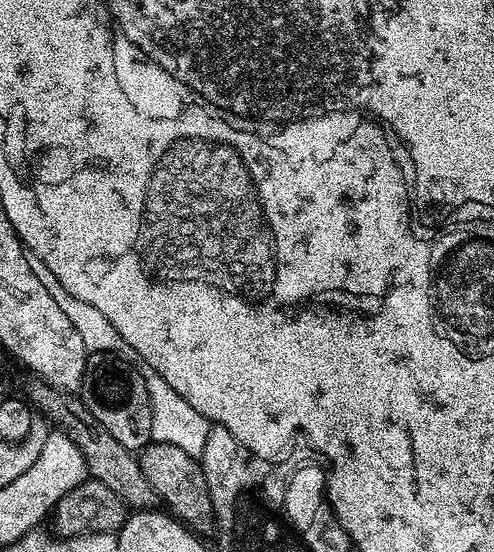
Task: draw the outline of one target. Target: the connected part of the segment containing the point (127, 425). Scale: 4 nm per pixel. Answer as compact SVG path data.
M89 353L80 381L78 398L82 406L84 404L83 409L90 415L91 421L110 432L111 436L128 450L139 452L152 442L152 413L144 374L136 371L126 359L119 358L116 354Z

